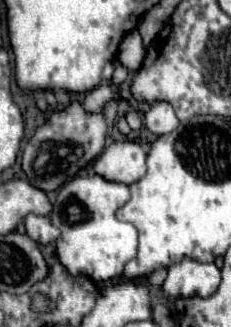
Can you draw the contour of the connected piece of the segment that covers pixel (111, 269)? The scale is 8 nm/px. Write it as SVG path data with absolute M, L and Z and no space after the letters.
M100 175L74 177L60 189L50 221L60 229L56 255L72 277L82 275L96 285L108 279L118 281L122 277L124 267L136 255L138 245L136 227L116 219L116 211L128 201L128 197L128 185L106 181Z

